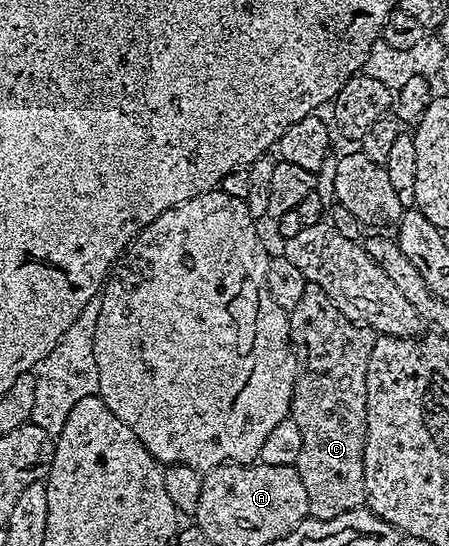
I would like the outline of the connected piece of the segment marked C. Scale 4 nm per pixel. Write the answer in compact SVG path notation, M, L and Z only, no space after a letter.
M307 283L305 293L301 295L301 301L297 308L289 311L287 319L289 328L291 352L295 356L295 383L291 393L291 413L289 417L297 424L301 432L301 456L295 461L295 471L301 476L301 484L305 484L305 496L309 496L308 515L317 520L333 520L333 516L341 516L344 512L353 512L357 507L364 505L367 501L367 489L365 488L365 472L363 471L363 453L365 452L365 440L367 439L367 365L371 355L371 344L373 332L368 326L360 326L357 322L350 322L344 314L339 311L337 304L317 288L317 284Z

